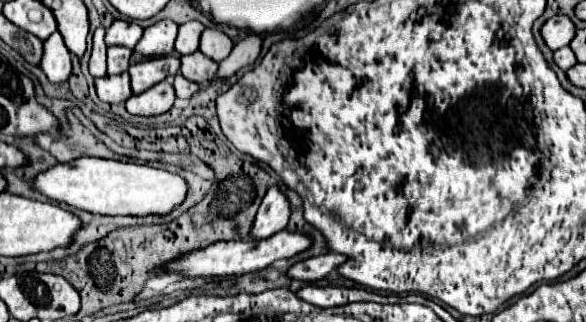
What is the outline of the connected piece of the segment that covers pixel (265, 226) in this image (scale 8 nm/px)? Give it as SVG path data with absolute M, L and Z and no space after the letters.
M277 185L269 187L267 195L261 201L261 207L257 211L253 229L251 229L251 239L267 239L275 235L277 231L285 229L291 217L291 203L289 199L281 193Z

